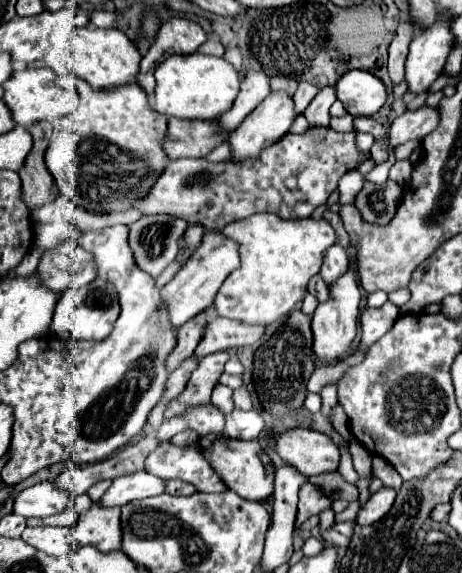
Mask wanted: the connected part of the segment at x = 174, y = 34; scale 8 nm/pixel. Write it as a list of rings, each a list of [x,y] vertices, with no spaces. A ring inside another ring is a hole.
[[[170,19],[158,31],[158,37],[150,51],[144,55],[138,73],[138,85],[152,97],[154,71],[170,55],[190,55],[206,41],[206,31],[188,19]]]

